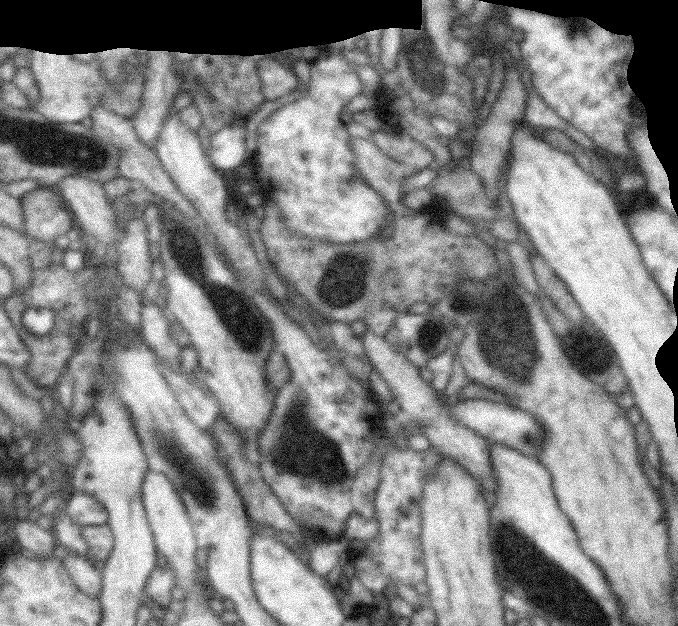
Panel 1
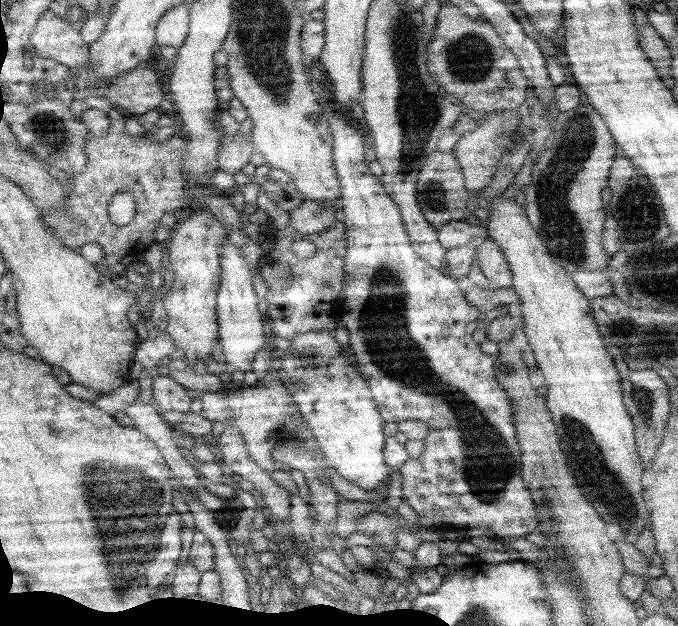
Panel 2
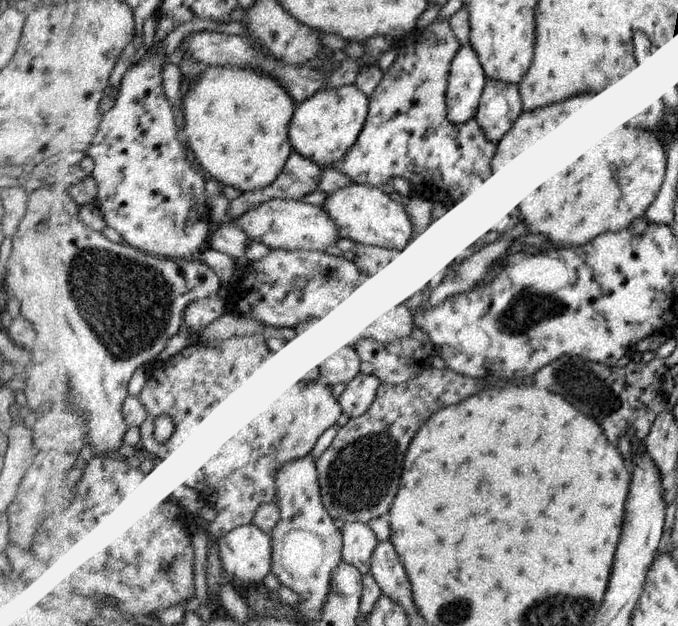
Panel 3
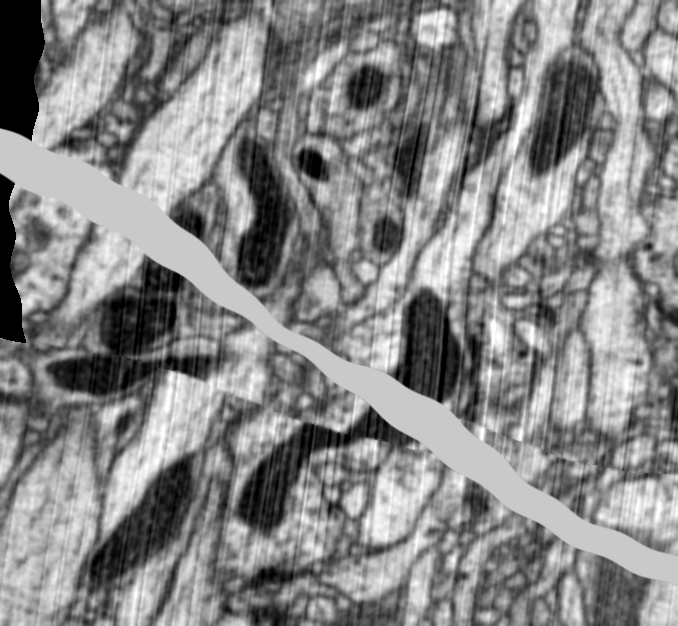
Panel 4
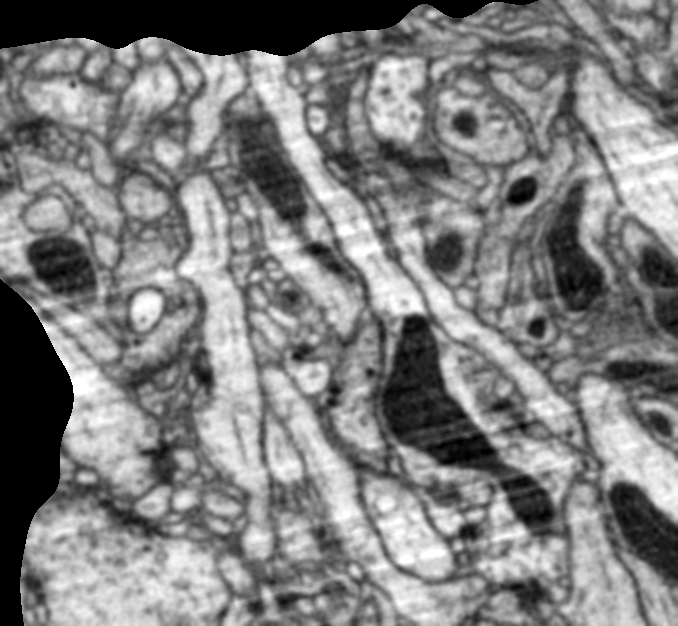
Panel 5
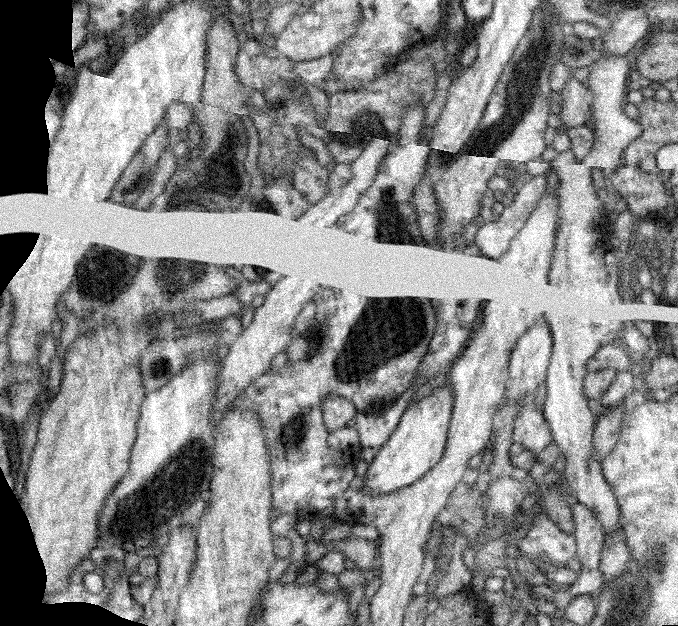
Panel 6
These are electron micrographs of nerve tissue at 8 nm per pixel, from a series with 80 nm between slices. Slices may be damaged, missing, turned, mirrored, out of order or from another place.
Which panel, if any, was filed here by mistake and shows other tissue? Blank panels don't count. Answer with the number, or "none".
3

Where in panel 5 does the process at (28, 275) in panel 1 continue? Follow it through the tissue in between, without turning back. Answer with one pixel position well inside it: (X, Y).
(37, 172)

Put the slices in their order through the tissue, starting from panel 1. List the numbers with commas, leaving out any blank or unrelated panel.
1, 6, 5, 4, 2

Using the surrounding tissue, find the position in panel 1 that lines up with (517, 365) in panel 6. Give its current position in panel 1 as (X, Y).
(177, 508)

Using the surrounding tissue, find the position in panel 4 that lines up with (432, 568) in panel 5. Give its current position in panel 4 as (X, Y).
(372, 543)

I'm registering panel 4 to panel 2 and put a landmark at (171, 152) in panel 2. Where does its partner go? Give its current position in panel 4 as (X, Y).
(649, 219)

